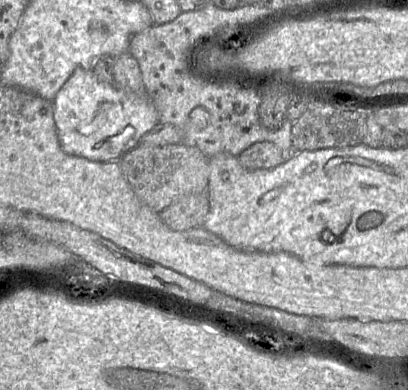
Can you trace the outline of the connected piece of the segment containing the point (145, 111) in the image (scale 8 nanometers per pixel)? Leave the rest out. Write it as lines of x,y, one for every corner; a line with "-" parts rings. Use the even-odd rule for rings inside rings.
77,68
58,91
54,104
54,122
63,152
90,161
108,162
119,160
134,149
141,137
159,123
158,112
146,94
126,93
113,84
100,82
92,70

